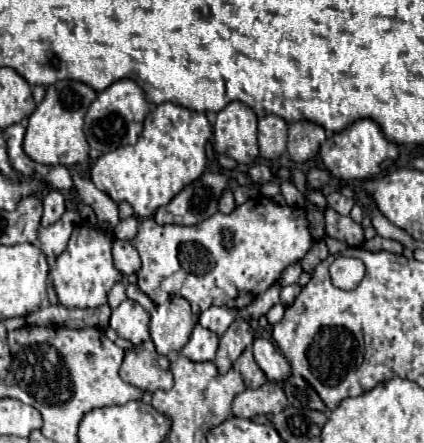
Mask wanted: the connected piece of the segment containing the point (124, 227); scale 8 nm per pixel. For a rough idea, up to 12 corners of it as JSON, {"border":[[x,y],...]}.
{"border":[[136,217],[120,221],[114,227],[114,237],[130,241],[136,237]]}

